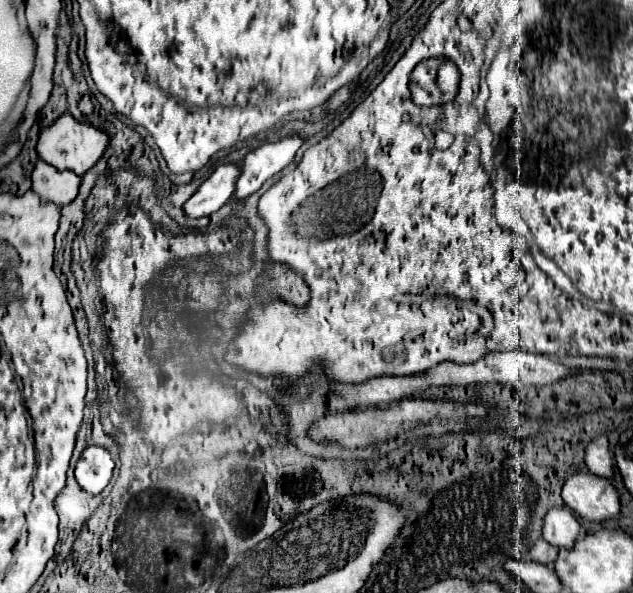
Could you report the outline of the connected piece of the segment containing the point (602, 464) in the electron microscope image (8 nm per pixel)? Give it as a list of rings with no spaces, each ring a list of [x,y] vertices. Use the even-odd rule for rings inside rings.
[[[597,436],[589,446],[585,448],[585,466],[591,474],[611,478],[613,474],[613,462],[609,456],[609,442],[607,436]]]

